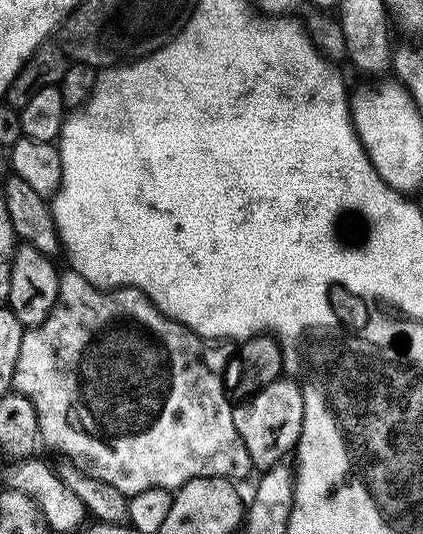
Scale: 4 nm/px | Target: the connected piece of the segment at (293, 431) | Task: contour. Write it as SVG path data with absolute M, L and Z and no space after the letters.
M293 379L272 381L252 397L234 404L235 431L239 431L239 439L243 439L243 447L247 447L247 455L258 470L264 471L280 464L289 448L298 444L304 414L305 404L301 387Z

